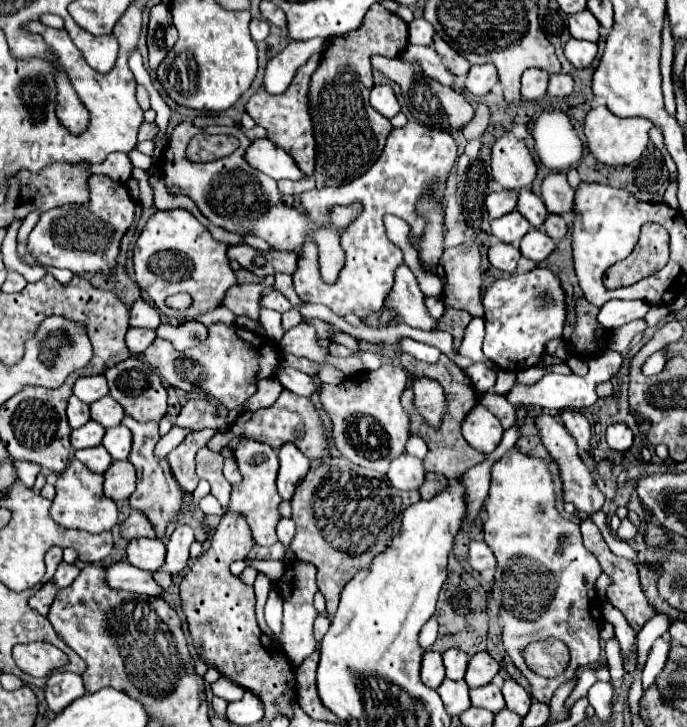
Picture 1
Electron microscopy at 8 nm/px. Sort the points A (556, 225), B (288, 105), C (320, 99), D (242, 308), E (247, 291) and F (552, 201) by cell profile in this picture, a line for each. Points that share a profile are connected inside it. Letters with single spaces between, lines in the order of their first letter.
A
B
C
D E
F

